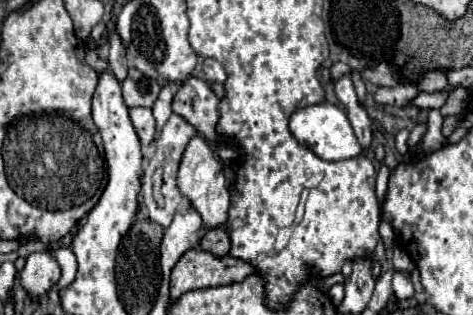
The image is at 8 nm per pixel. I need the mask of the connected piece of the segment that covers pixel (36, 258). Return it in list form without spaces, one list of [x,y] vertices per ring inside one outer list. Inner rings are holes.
[[[31,253],[27,257],[25,269],[19,273],[21,287],[29,295],[35,295],[35,299],[51,291],[51,287],[55,287],[55,283],[59,281],[59,277],[61,269],[49,253]]]

